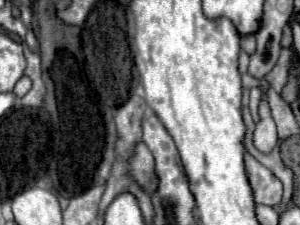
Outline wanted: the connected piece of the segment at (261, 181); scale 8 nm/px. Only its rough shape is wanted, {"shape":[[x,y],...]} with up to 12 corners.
{"shape":[[246,155],[256,203],[278,207],[280,179]]}

